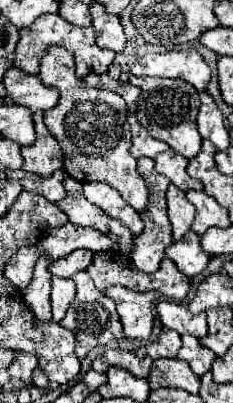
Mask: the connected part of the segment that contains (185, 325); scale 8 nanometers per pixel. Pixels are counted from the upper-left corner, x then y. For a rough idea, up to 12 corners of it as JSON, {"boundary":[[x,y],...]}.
{"boundary":[[159,302],[163,326],[207,336],[207,316],[177,302]]}

